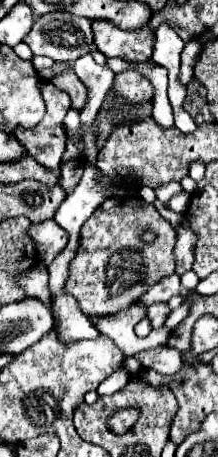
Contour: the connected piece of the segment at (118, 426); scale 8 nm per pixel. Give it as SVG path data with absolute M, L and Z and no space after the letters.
M129 408L129 410L121 410L117 412L111 420L109 426L113 432L127 432L137 420L137 408Z

